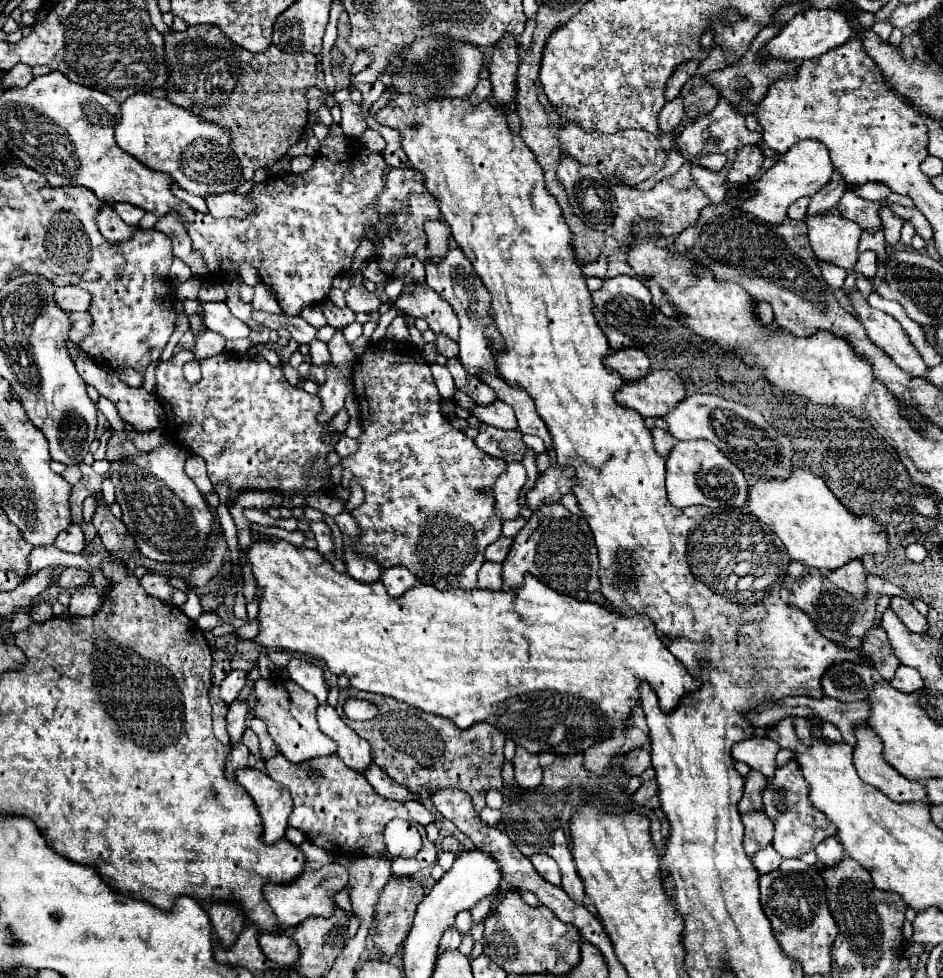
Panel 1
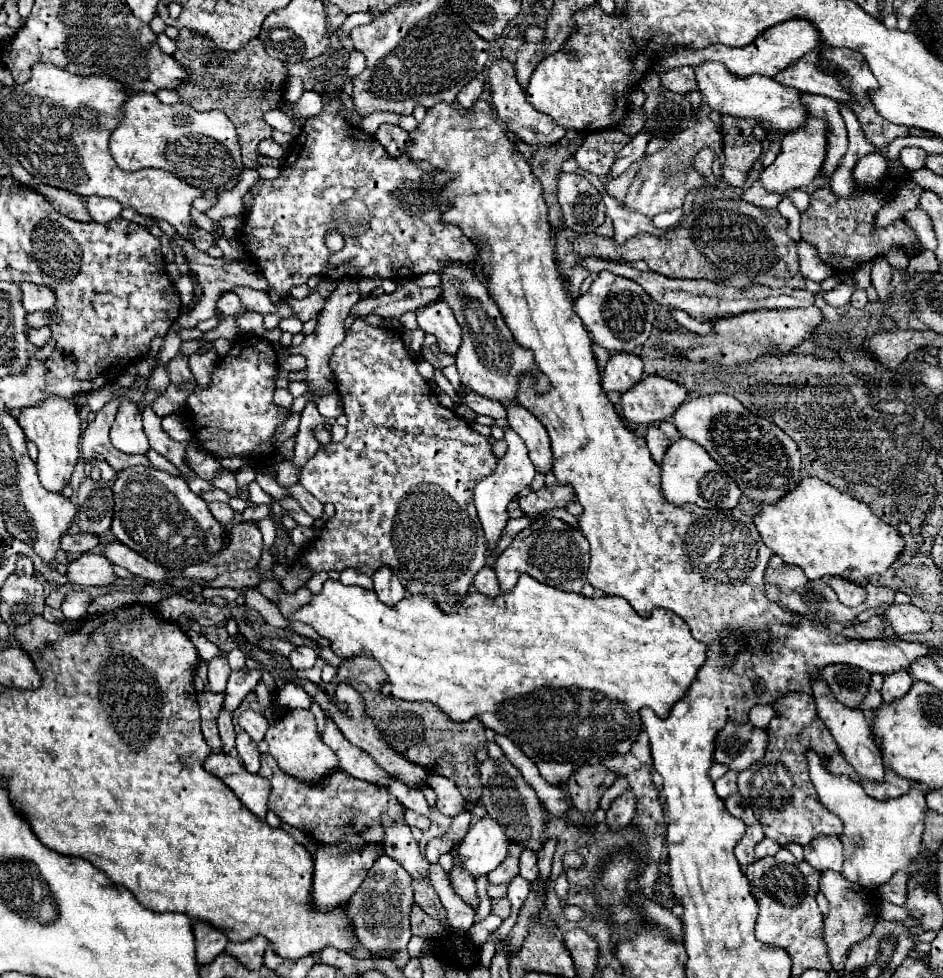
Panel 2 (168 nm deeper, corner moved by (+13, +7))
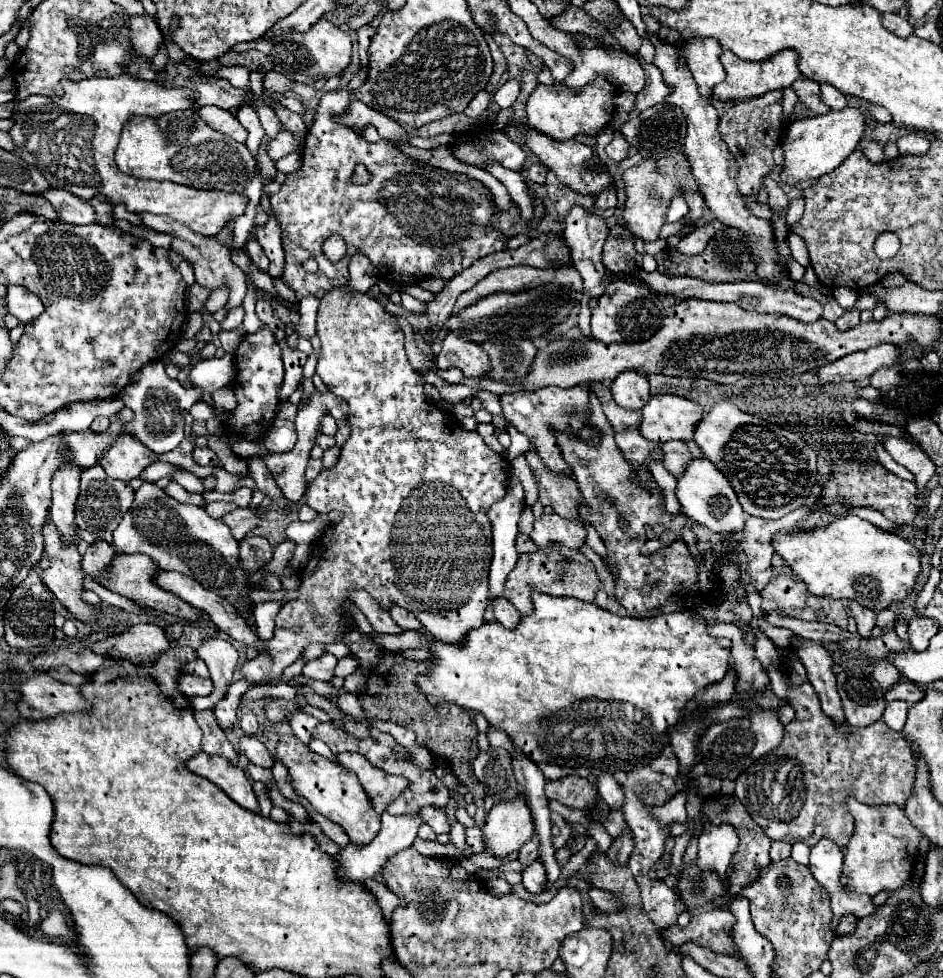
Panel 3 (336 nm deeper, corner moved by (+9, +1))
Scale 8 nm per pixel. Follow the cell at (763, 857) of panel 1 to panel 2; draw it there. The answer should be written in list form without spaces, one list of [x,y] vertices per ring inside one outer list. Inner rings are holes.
[[[764,838],[762,842],[756,844],[756,848],[754,848],[754,856],[756,856],[756,858],[766,858],[766,856],[774,856],[778,850],[780,850],[780,844],[776,844],[774,840]]]

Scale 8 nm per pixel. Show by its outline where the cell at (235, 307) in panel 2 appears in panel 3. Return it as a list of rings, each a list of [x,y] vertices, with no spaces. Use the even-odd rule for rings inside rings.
[[[138,214],[140,220],[148,226],[148,228],[154,228],[154,230],[160,230],[160,232],[168,232],[174,236],[172,240],[172,248],[174,252],[182,254],[184,258],[188,258],[192,264],[194,264],[194,274],[196,274],[196,282],[204,288],[210,288],[212,292],[218,290],[226,280],[230,284],[230,298],[228,298],[228,308],[236,308],[242,304],[244,300],[244,294],[246,294],[246,282],[244,282],[244,272],[230,260],[230,254],[228,254],[228,244],[220,242],[218,236],[200,236],[200,234],[194,234],[188,226],[184,226],[182,222],[176,222],[168,216],[152,216],[152,214]]]

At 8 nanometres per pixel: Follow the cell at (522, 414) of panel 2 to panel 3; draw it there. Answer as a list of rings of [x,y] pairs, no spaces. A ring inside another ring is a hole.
[[[532,448],[526,454],[528,466],[534,474],[534,480],[538,484],[538,500],[542,506],[550,506],[558,516],[566,518],[566,520],[582,520],[578,510],[580,506],[584,506],[584,498],[580,498],[580,490],[576,486],[574,480],[564,478],[564,476],[556,476],[552,474],[542,462],[540,456],[536,454],[536,450]]]

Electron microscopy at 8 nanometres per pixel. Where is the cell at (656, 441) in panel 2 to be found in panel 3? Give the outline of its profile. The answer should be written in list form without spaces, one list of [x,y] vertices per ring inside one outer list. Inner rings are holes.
[[[666,442],[662,444],[662,450],[664,450],[664,466],[668,468],[670,474],[674,476],[682,476],[684,470],[688,468],[688,464],[692,462],[692,454],[686,446],[686,442]]]

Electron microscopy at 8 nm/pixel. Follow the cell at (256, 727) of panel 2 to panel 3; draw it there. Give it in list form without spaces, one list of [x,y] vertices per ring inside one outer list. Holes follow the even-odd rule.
[[[246,712],[242,718],[240,718],[240,728],[246,736],[254,736],[258,732],[258,720],[252,712]]]

